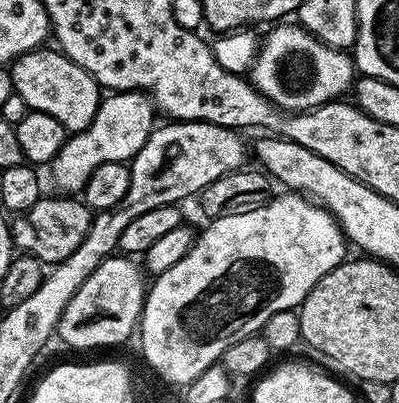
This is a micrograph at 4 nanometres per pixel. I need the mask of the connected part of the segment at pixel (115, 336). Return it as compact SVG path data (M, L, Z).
M112 255L91 272L61 315L58 340L63 340L71 349L103 349L106 345L121 344L130 333L132 336L136 332L148 286L145 281L143 285L145 273L140 262L138 265L135 261L138 260L127 255Z

